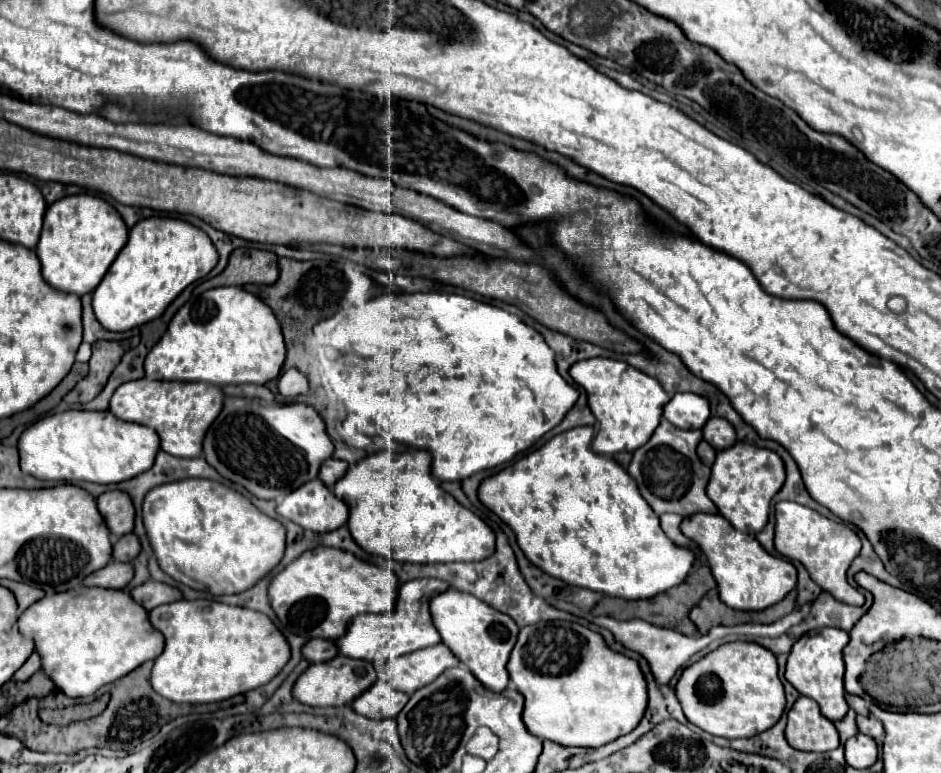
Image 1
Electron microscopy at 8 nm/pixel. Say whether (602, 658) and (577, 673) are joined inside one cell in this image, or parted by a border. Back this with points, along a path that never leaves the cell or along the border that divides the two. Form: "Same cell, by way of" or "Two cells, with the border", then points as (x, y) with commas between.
Same cell, by way of (590, 666)

